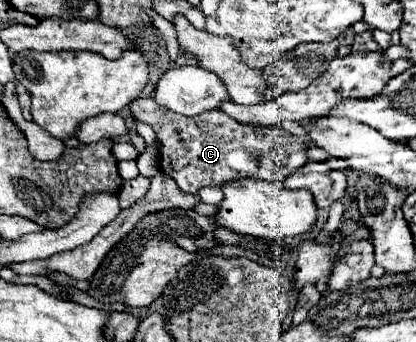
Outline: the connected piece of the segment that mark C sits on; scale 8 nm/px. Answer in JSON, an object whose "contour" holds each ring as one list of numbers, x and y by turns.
{"contour":[[137,97,131,105,131,115,137,121,143,121,153,127,161,147,159,147,159,169,175,179,181,191,197,193,201,187,255,177,263,181,283,183,291,173,309,163,305,151,309,147,307,139,293,137,275,127,255,127,239,123,225,115,223,111,206,111,194,117,185,117,163,109,155,103,153,97]]}

